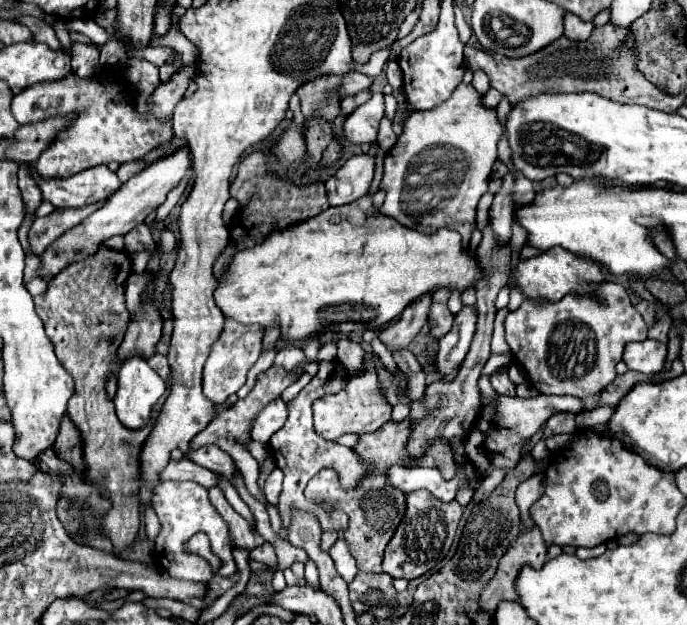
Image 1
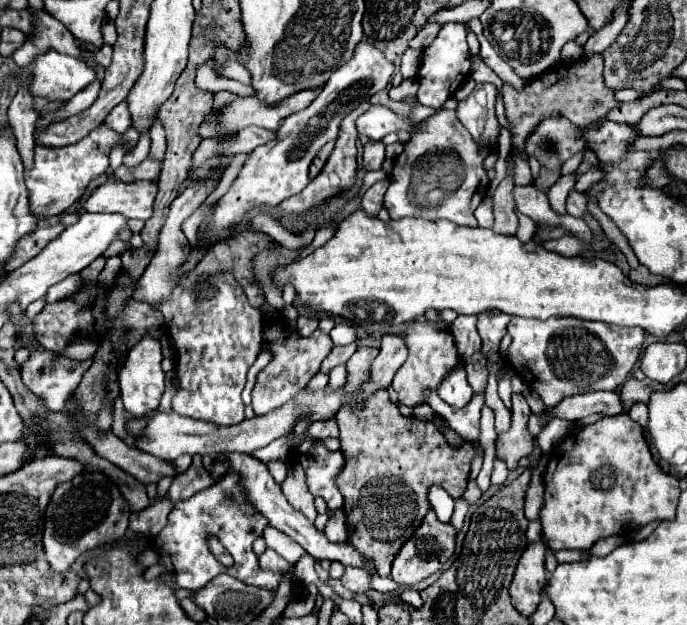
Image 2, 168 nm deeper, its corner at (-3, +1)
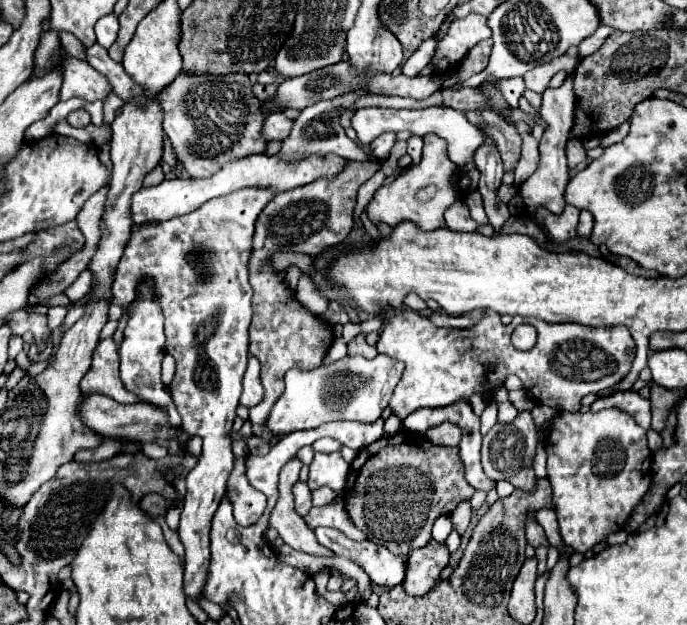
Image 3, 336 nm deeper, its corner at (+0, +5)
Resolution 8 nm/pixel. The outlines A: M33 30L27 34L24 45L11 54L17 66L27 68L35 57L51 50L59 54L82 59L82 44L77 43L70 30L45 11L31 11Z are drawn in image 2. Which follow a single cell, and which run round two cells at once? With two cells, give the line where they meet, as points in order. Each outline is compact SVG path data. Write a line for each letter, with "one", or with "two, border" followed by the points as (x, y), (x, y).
A: one

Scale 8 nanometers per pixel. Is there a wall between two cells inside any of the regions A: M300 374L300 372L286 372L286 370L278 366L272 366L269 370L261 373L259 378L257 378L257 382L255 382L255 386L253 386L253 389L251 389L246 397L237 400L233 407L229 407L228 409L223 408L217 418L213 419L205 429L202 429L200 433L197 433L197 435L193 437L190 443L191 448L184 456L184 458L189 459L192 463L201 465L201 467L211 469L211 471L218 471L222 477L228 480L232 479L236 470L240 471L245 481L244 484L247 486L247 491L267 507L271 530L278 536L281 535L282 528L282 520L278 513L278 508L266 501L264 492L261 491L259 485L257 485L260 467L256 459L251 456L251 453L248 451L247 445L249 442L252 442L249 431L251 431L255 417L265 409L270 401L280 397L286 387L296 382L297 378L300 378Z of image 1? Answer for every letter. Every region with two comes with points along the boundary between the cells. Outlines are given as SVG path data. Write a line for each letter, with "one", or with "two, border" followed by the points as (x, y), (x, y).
A: two, border (191, 448), (216, 444), (231, 457), (236, 469)

